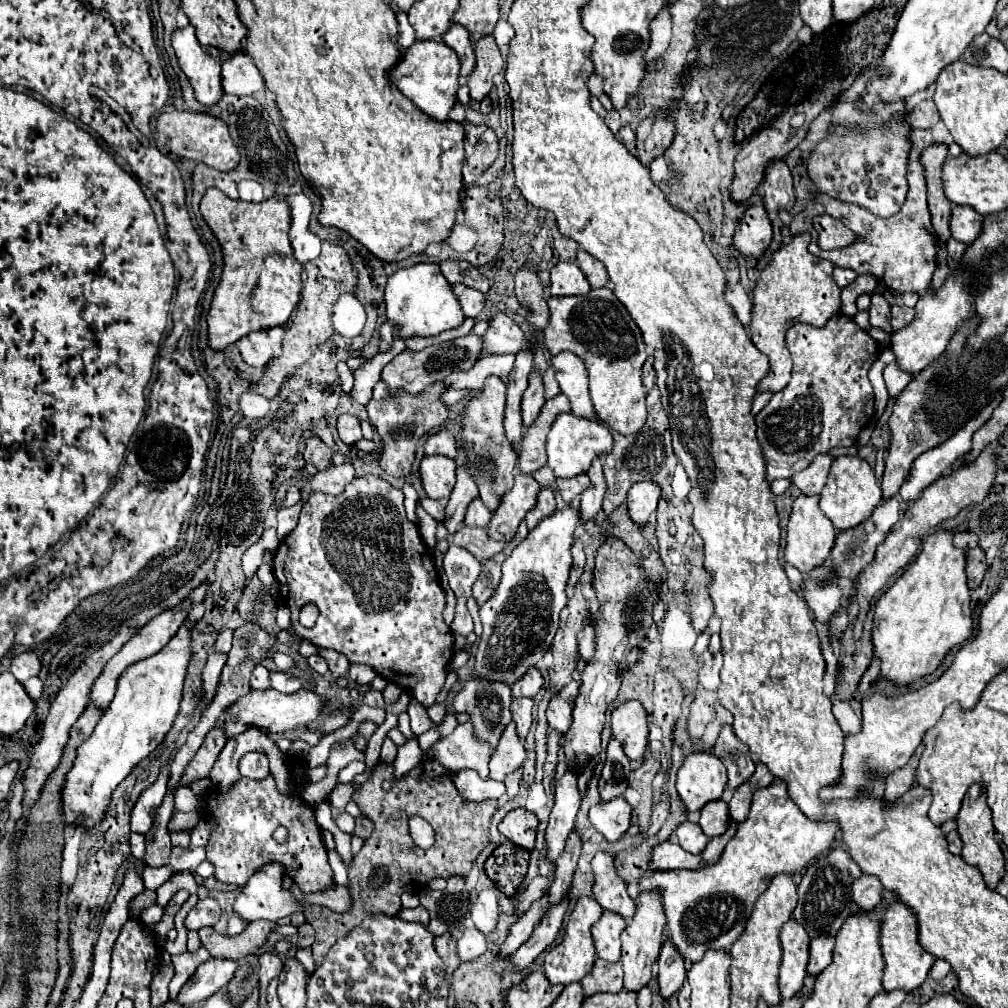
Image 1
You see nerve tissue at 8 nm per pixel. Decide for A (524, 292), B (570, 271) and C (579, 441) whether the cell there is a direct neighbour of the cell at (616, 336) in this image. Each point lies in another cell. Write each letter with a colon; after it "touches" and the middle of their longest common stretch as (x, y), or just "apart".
A: touches (548, 314)
B: touches (569, 295)
C: touches (604, 423)

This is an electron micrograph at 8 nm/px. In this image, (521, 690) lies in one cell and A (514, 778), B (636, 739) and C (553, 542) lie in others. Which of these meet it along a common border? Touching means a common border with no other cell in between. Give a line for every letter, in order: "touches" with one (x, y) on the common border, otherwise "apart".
A: apart
B: apart
C: touches (522, 676)

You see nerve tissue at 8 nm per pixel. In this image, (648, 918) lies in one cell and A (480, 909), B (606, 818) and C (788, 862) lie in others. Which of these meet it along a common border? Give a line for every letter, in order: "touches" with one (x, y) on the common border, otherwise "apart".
A: apart
B: apart
C: touches (663, 906)

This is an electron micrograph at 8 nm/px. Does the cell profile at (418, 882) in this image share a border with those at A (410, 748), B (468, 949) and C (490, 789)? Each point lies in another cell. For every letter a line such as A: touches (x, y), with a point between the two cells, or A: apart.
A: touches (407, 773)
B: apart
C: touches (468, 800)

